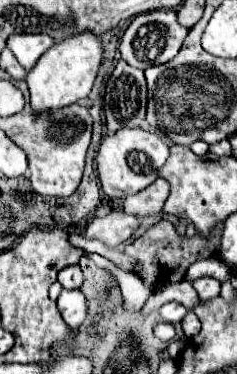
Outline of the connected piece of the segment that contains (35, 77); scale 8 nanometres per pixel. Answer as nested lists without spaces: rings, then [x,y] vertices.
[[[91,31],[71,35],[51,45],[41,55],[37,65],[27,73],[27,83],[31,91],[31,107],[35,111],[49,111],[49,109],[67,107],[71,103],[77,103],[79,99],[85,99],[91,93],[101,61],[103,61],[103,41]]]

